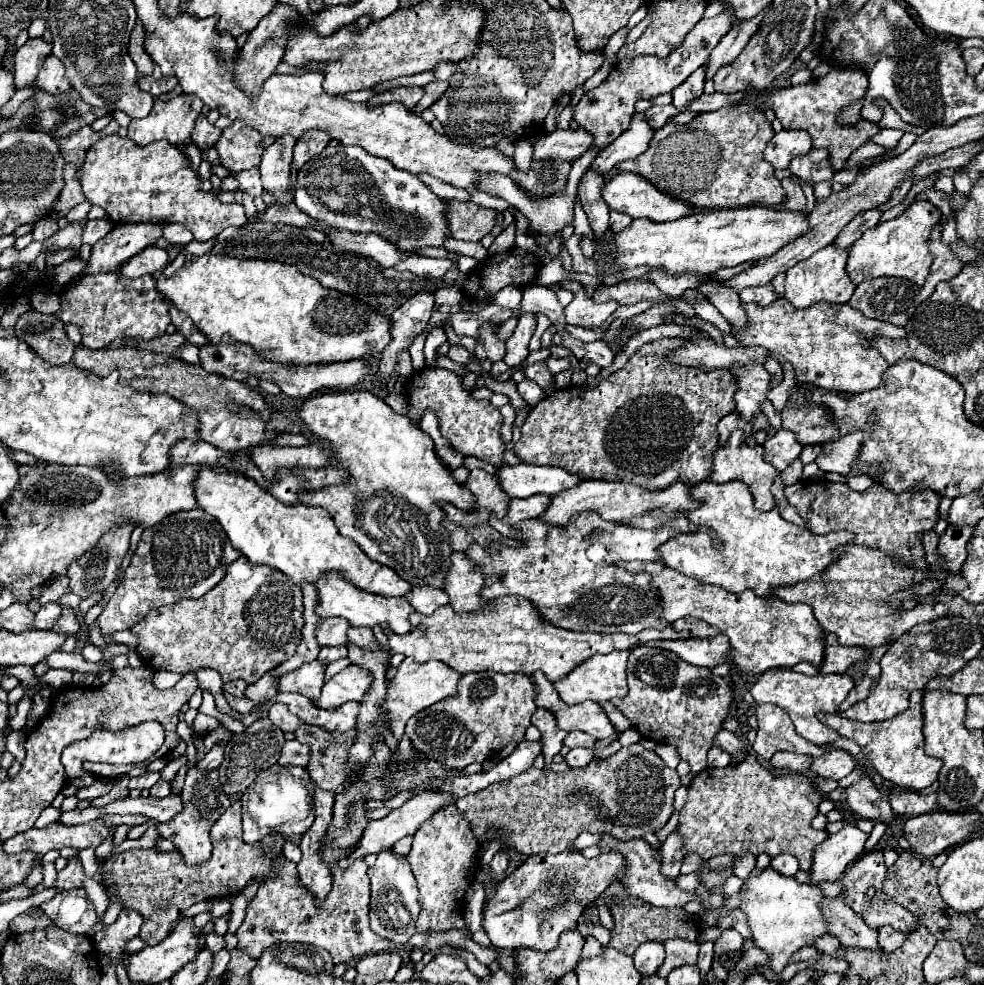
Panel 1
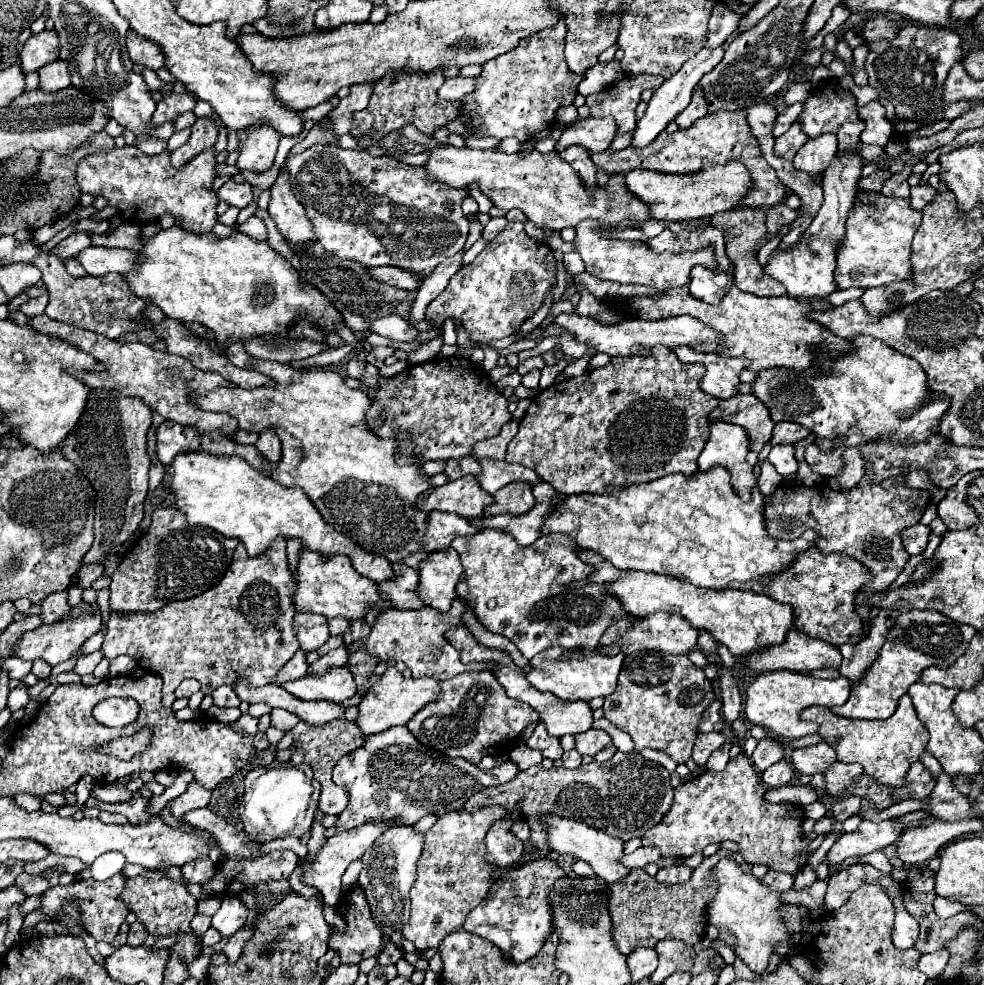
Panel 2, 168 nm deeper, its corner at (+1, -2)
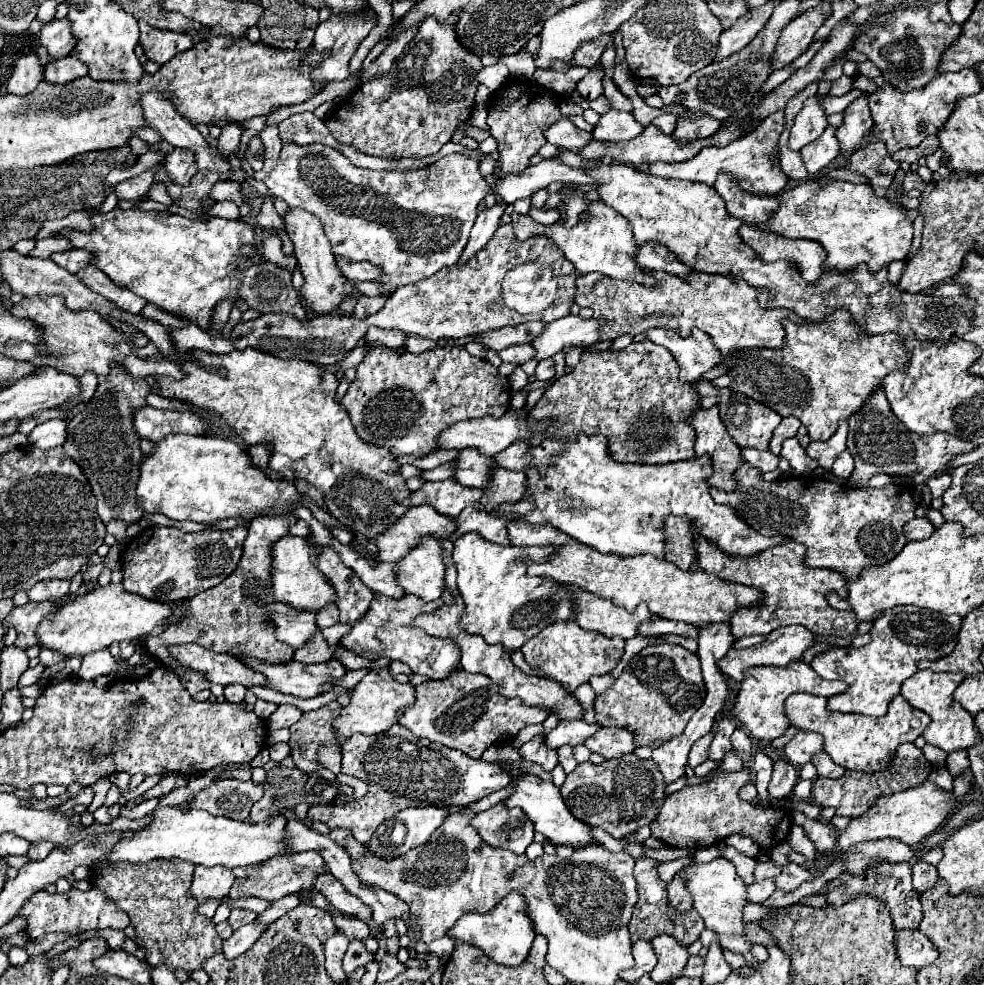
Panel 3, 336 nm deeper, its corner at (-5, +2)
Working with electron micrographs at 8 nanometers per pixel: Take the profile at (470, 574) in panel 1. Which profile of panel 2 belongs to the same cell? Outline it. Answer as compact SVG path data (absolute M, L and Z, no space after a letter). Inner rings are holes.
M444 548L428 554L428 560L420 564L418 596L432 608L448 612L456 600L456 584L462 578L460 556L454 548Z

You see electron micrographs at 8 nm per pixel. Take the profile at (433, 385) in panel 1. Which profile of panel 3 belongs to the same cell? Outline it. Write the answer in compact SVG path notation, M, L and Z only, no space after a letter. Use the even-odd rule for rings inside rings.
M368 342L368 352L364 360L356 366L356 380L350 384L342 406L346 408L356 434L374 446L384 446L392 456L426 456L436 448L436 438L442 428L448 428L454 422L502 416L510 406L510 382L498 372L488 360L474 358L466 352L464 346L446 346L434 348L422 354L410 354L400 350L390 350L380 342Z

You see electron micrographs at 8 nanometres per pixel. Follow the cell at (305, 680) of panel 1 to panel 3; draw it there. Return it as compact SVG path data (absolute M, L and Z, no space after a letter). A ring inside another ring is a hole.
M374 594L368 612L352 626L352 630L346 636L342 636L340 642L346 650L356 652L358 656L368 656L368 660L378 658L400 660L408 664L414 674L424 674L430 676L432 680L442 680L460 664L458 646L454 644L454 640L426 636L426 632L422 632L420 628L410 626L414 616L422 612L434 612L438 606L442 606L442 600L424 602L418 600L418 596L414 594L404 594L402 598L388 598L382 594Z

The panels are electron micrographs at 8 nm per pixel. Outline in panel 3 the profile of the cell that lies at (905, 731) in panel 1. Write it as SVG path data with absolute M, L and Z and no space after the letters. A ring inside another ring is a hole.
M792 694L786 698L784 712L792 726L800 730L818 732L824 738L824 752L844 768L860 770L860 772L882 772L886 764L890 764L890 756L894 756L896 748L904 742L914 742L924 728L930 724L930 716L922 710L912 708L900 694L892 698L888 712L880 718L864 716L864 714L844 714L830 712L826 708L826 698L812 694Z

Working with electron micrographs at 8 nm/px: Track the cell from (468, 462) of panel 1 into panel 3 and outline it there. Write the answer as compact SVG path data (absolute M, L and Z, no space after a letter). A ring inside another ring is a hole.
M446 462L446 464L440 464L438 468L434 468L434 470L422 470L420 472L420 478L422 476L426 476L424 480L448 480L450 476L452 476L452 464L450 462Z

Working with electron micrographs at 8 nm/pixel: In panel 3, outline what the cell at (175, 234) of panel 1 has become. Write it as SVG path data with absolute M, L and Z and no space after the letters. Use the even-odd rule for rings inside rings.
M154 183L150 188L148 195L150 199L164 203L167 206L174 204L173 200L168 196L166 188L162 183Z

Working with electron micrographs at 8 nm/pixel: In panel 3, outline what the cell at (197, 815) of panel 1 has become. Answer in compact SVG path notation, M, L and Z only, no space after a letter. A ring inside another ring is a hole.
M196 866L190 892L198 900L198 904L204 904L206 900L220 902L228 896L232 884L234 884L234 874L228 868Z

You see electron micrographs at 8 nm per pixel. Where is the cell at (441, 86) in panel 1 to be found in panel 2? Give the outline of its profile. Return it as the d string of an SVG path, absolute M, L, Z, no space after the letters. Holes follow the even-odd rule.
M448 78L442 84L438 96L442 100L460 100L464 94L472 90L474 90L474 78Z

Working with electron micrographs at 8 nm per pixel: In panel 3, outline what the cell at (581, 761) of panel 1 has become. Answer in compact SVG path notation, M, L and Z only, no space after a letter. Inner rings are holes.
M570 746L558 748L558 764L564 768L566 774L570 774L578 766L576 760L574 760L574 756L572 756L572 748Z

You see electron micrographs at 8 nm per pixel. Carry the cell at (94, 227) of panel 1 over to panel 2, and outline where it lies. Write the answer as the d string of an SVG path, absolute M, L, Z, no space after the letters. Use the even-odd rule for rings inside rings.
M76 232L76 234L70 234L66 240L62 240L60 244L56 244L56 252L60 258L68 258L90 246L92 246L90 232Z

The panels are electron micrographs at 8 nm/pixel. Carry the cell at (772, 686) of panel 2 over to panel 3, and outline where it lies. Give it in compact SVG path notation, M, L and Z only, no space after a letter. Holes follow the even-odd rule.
M794 660L794 664L788 666L752 666L744 672L744 680L740 682L740 690L732 708L732 716L738 720L738 724L752 734L760 742L770 742L784 734L784 730L790 726L786 720L786 714L782 712L784 700L794 692L808 692L818 696L834 696L846 690L846 684L840 680L824 680L820 678L806 662Z

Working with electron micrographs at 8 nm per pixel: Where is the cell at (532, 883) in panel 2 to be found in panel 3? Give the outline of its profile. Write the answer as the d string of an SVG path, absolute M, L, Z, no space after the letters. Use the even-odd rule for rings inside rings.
M512 892L510 896L506 896L506 900L502 900L502 904L498 904L498 908L494 908L494 912L462 916L462 920L458 920L454 928L450 928L448 936L480 948L490 960L498 964L518 966L526 960L536 934L530 924L530 918L526 916L526 904L522 904L522 896Z

